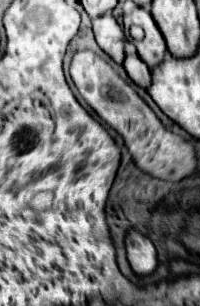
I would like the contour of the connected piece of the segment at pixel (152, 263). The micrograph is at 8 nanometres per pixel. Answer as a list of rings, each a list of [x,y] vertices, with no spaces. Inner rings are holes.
[[[128,230],[126,252],[128,252],[128,262],[136,276],[150,276],[158,268],[154,244],[138,230]]]

